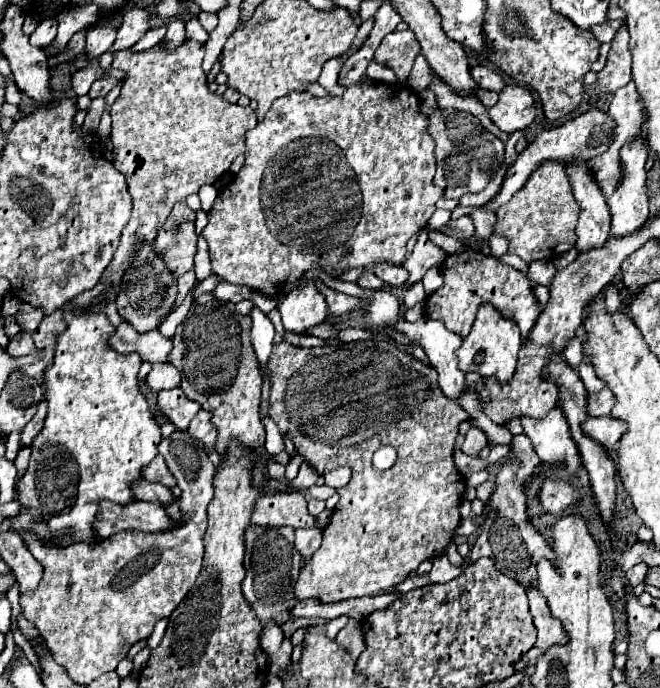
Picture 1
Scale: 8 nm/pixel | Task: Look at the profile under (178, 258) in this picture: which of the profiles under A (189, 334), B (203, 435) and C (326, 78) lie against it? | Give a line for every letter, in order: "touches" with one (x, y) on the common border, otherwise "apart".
A: apart
B: apart
C: apart

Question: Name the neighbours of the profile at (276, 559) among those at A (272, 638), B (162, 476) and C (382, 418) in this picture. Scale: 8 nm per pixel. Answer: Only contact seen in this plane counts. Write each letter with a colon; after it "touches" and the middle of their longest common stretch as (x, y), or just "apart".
A: touches (273, 620)
B: apart
C: touches (295, 581)

